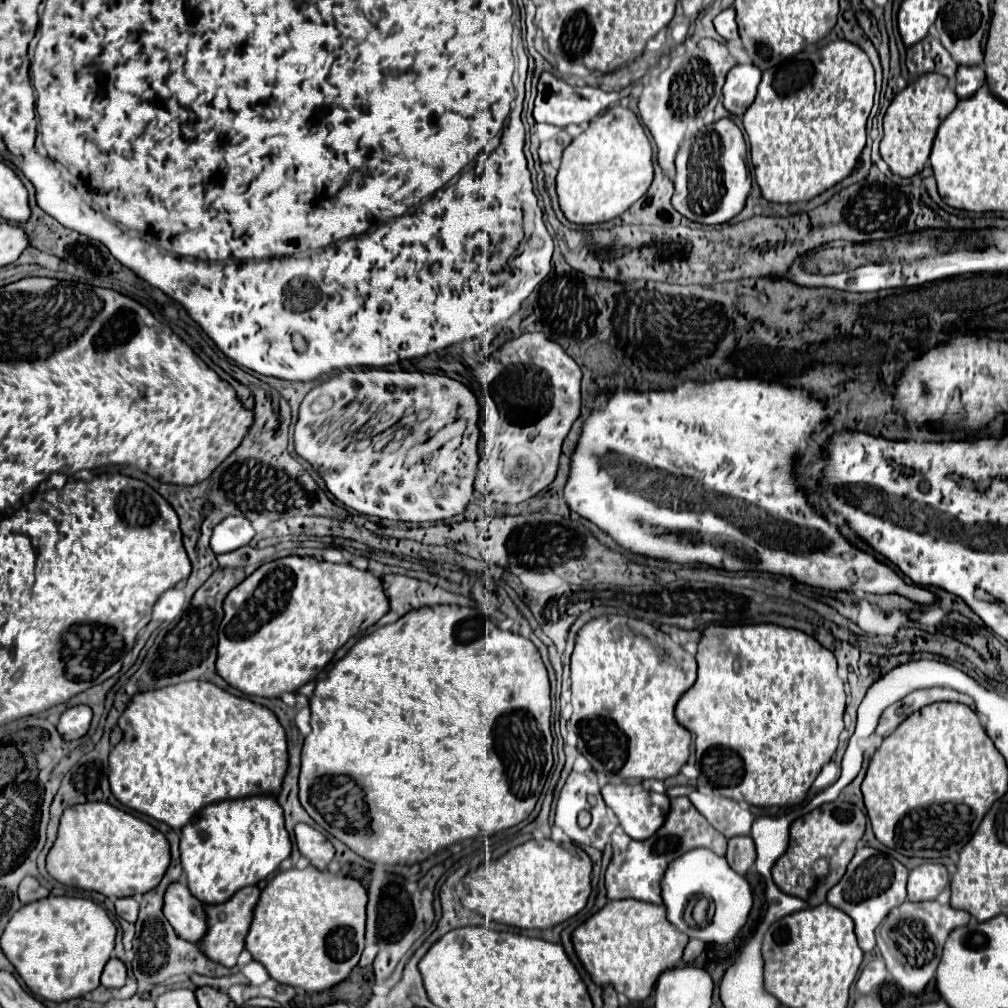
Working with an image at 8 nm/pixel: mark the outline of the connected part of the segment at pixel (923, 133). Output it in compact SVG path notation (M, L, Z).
M922 75L906 89L902 89L890 103L883 118L883 137L880 143L880 155L888 163L890 171L900 177L918 175L932 151L932 141L940 123L954 111L958 103L956 93L950 89L948 79L942 75Z

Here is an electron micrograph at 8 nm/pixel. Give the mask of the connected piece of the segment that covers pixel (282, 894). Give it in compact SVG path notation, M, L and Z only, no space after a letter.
M308 865L306 869L278 871L264 887L250 931L246 935L246 949L260 961L272 979L284 985L302 987L308 993L318 993L344 981L358 965L364 949L364 923L366 923L366 889L352 877L332 875Z

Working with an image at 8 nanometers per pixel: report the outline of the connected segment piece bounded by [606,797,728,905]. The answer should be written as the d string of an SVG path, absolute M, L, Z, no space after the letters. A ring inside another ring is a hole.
M676 797L670 801L668 819L664 825L652 835L652 839L636 841L628 835L612 835L612 861L606 869L606 895L608 899L638 899L638 901L650 901L660 905L660 879L668 867L670 861L674 861L678 855L694 849L694 847L706 847L714 851L716 855L726 853L726 837L718 833L714 827L708 825L708 821L696 811L696 807L690 803L688 797Z

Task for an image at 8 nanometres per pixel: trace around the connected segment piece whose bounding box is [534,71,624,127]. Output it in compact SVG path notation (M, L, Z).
M542 73L538 81L538 95L534 103L534 119L536 123L550 123L556 127L566 127L570 123L588 123L592 121L600 111L608 109L612 103L622 99L624 93L606 93L596 87L572 87L564 83L562 79L554 77L552 73Z

